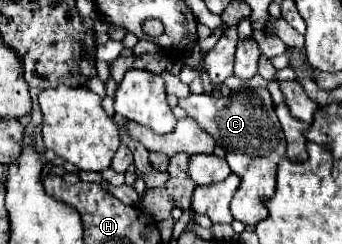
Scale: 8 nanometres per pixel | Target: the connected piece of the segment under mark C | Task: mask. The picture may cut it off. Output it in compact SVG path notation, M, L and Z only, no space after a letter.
M266 88L236 90L230 96L214 94L190 94L178 102L190 118L198 122L204 132L212 132L214 140L226 146L226 160L234 174L240 176L240 188L232 200L232 216L246 226L256 226L268 216L264 200L270 200L276 190L276 166L286 156L286 140L278 120L270 120L274 114L274 102Z

